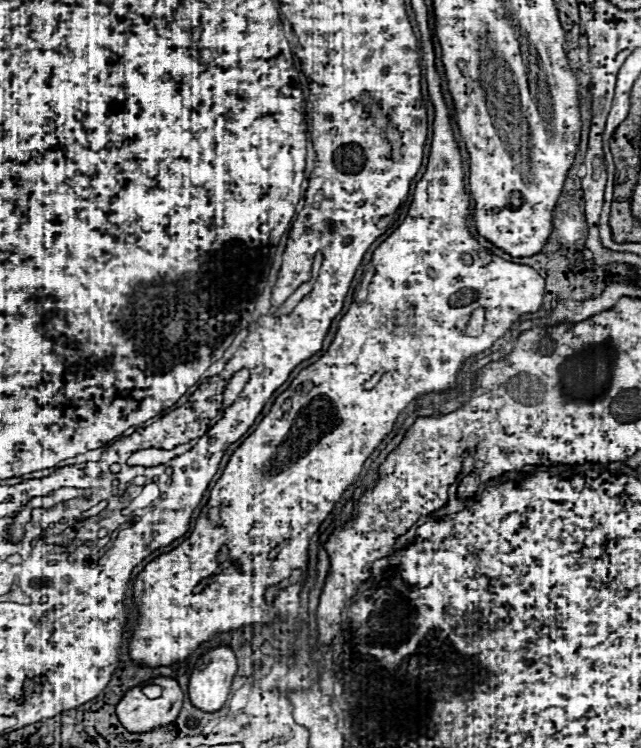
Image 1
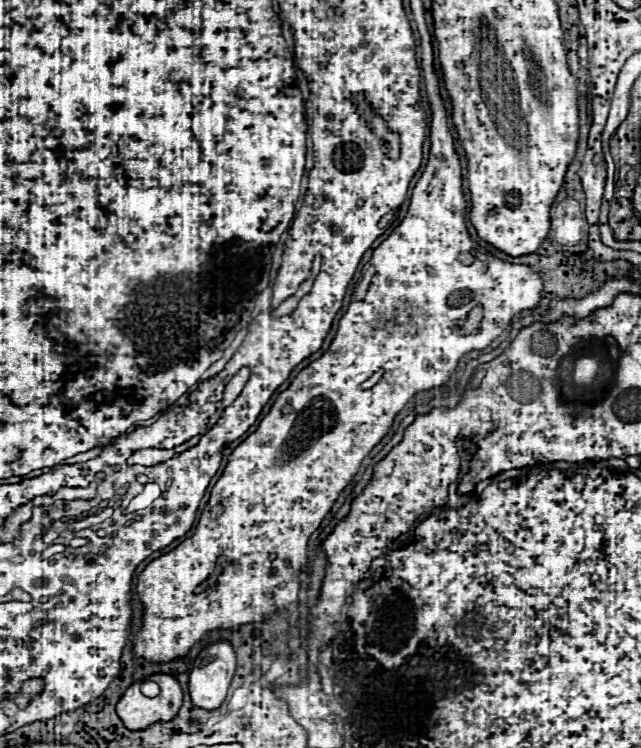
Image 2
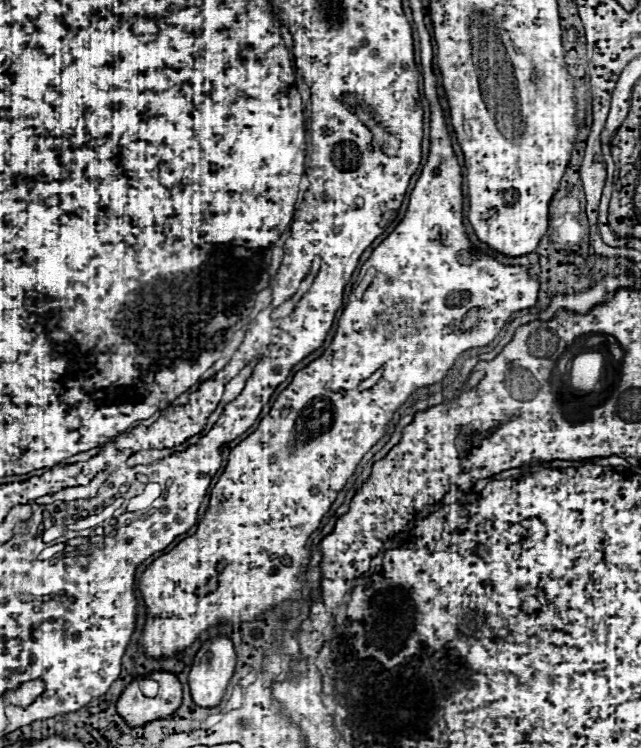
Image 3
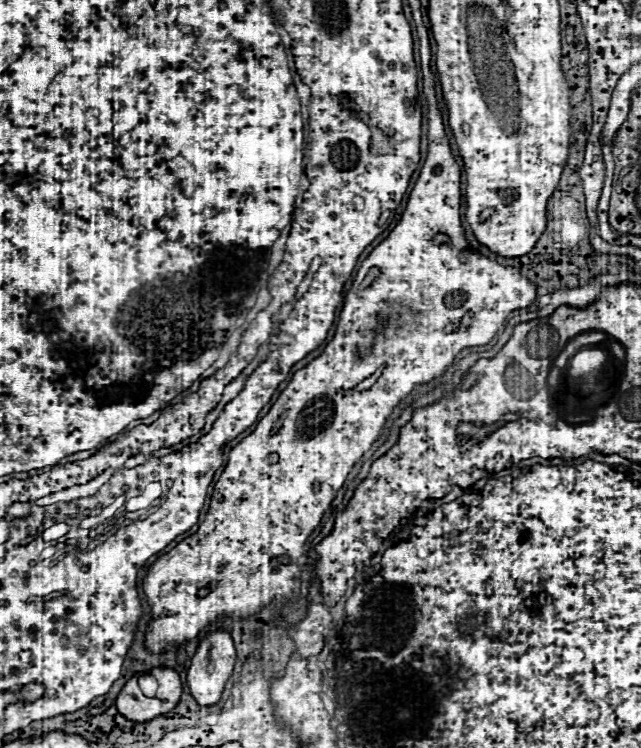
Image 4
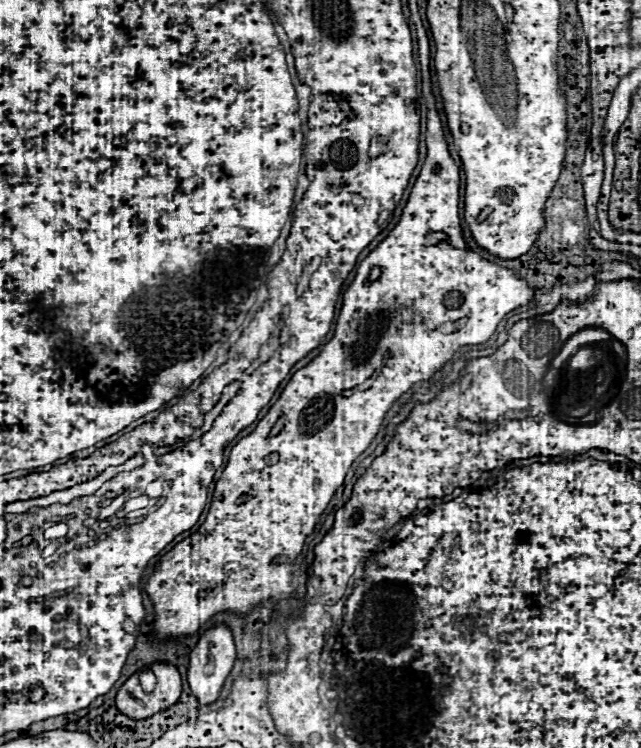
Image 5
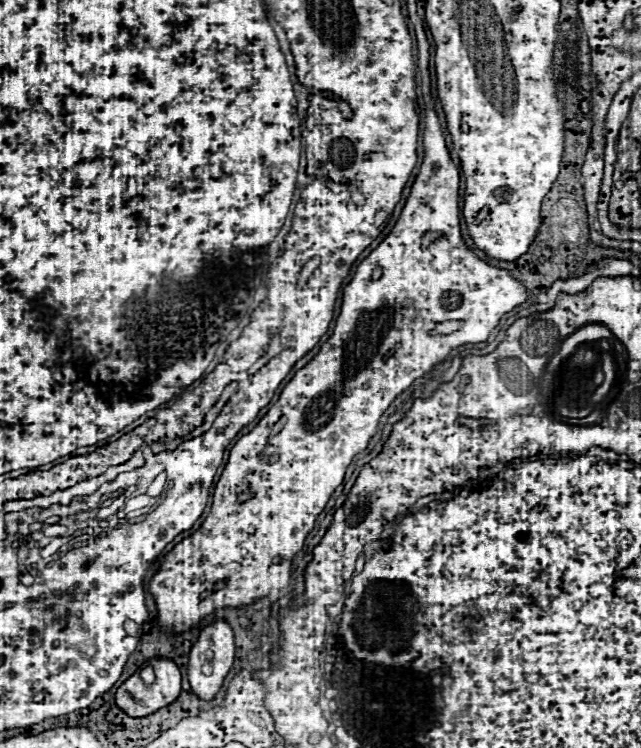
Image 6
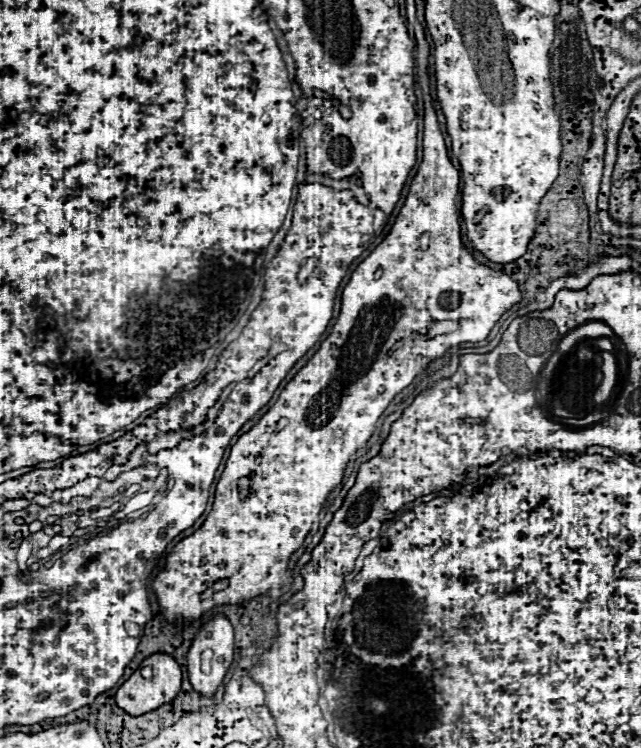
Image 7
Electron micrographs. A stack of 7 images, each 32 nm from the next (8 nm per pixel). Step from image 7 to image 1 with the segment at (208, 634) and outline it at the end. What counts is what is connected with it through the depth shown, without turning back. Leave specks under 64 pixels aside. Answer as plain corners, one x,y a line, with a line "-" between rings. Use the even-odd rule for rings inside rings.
216,646
202,652
188,684
192,704
204,712
220,710
228,698
234,674
236,656
230,646

